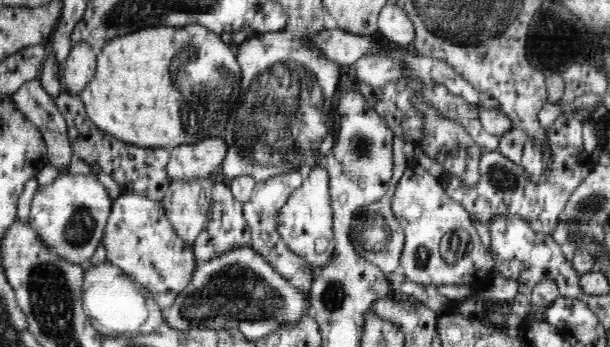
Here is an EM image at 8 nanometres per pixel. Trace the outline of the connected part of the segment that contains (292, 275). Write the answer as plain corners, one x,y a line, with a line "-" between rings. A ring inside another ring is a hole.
293,169
256,183
248,202
243,204
243,215
251,230
249,245
253,247
253,250
261,253
275,267
275,270
279,271
283,277
289,278
297,289
304,290
305,294
310,294
309,288
313,282
311,266
304,258
296,256
286,248
275,227
278,210
287,202
290,192
301,184
304,177
305,173
301,170

